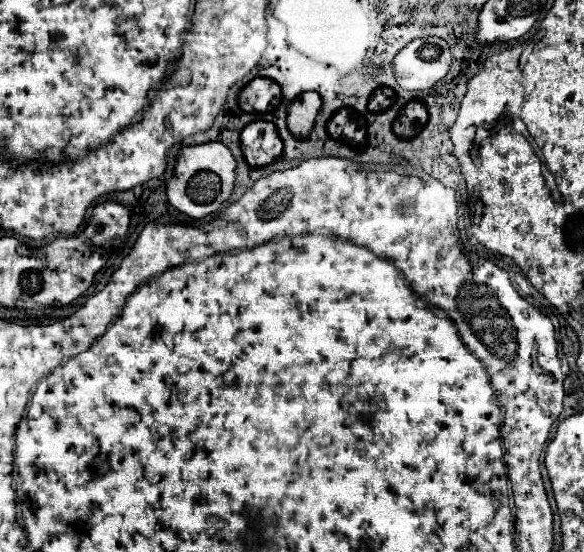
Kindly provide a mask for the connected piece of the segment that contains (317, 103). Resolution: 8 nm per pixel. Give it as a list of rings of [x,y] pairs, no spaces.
[[[317,92],[299,94],[289,106],[287,126],[295,138],[307,138],[315,128],[315,118],[321,112],[321,96]]]

